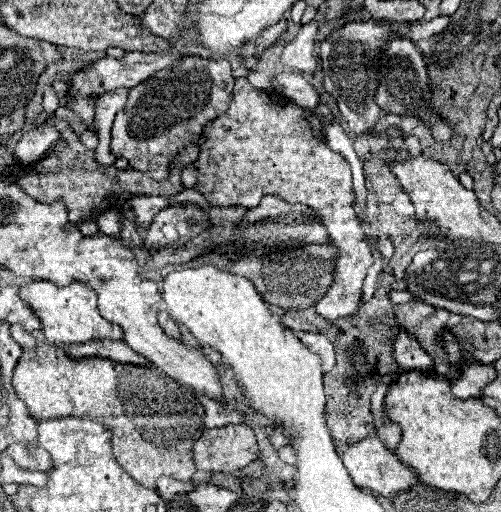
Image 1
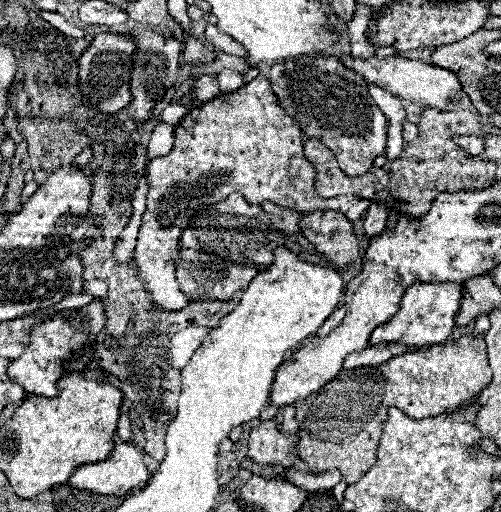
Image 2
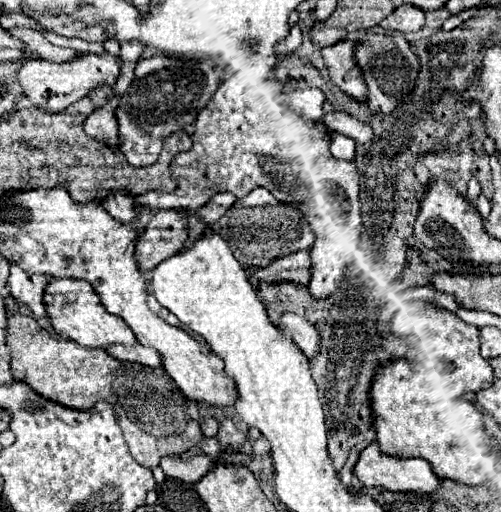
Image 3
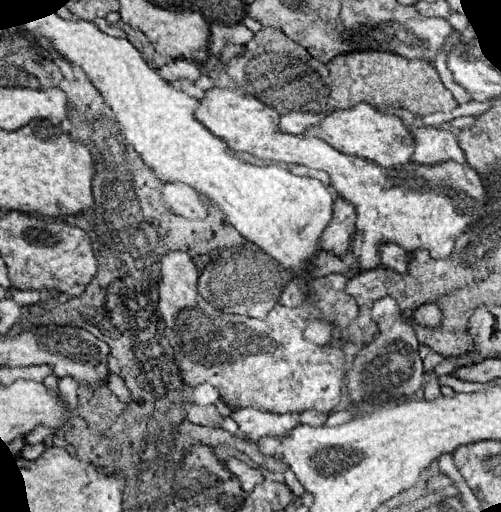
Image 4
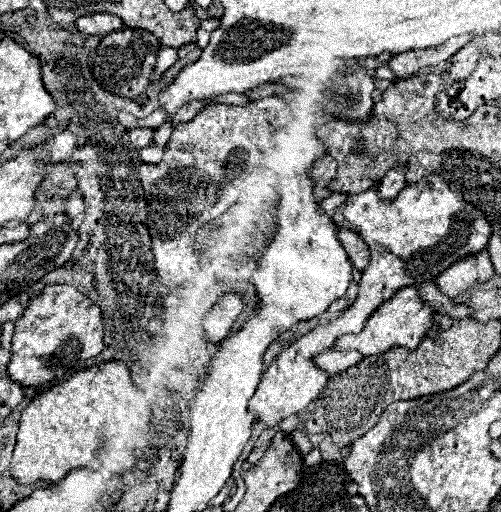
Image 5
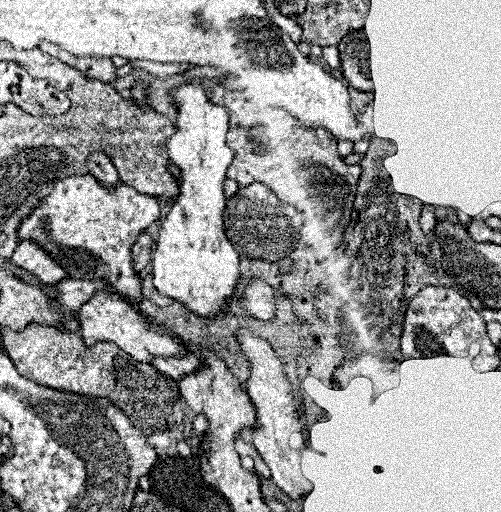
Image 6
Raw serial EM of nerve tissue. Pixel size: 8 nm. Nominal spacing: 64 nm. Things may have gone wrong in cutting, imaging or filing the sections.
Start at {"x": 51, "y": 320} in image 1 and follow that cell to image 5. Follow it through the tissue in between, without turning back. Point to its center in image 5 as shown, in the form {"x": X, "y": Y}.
{"x": 403, "y": 320}

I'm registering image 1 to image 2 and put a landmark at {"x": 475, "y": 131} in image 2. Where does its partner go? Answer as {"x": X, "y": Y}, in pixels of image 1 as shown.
{"x": 25, "y": 131}

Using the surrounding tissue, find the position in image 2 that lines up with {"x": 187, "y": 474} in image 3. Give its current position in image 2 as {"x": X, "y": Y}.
{"x": 310, "y": 479}

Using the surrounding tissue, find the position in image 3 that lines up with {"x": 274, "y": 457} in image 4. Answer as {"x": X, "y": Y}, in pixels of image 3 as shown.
{"x": 305, "y": 65}

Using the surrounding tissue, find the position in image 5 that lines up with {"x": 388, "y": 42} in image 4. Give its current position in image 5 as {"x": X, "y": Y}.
{"x": 462, "y": 396}

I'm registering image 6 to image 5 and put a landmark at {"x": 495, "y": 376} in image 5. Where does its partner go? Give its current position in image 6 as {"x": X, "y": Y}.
{"x": 5, "y": 375}

